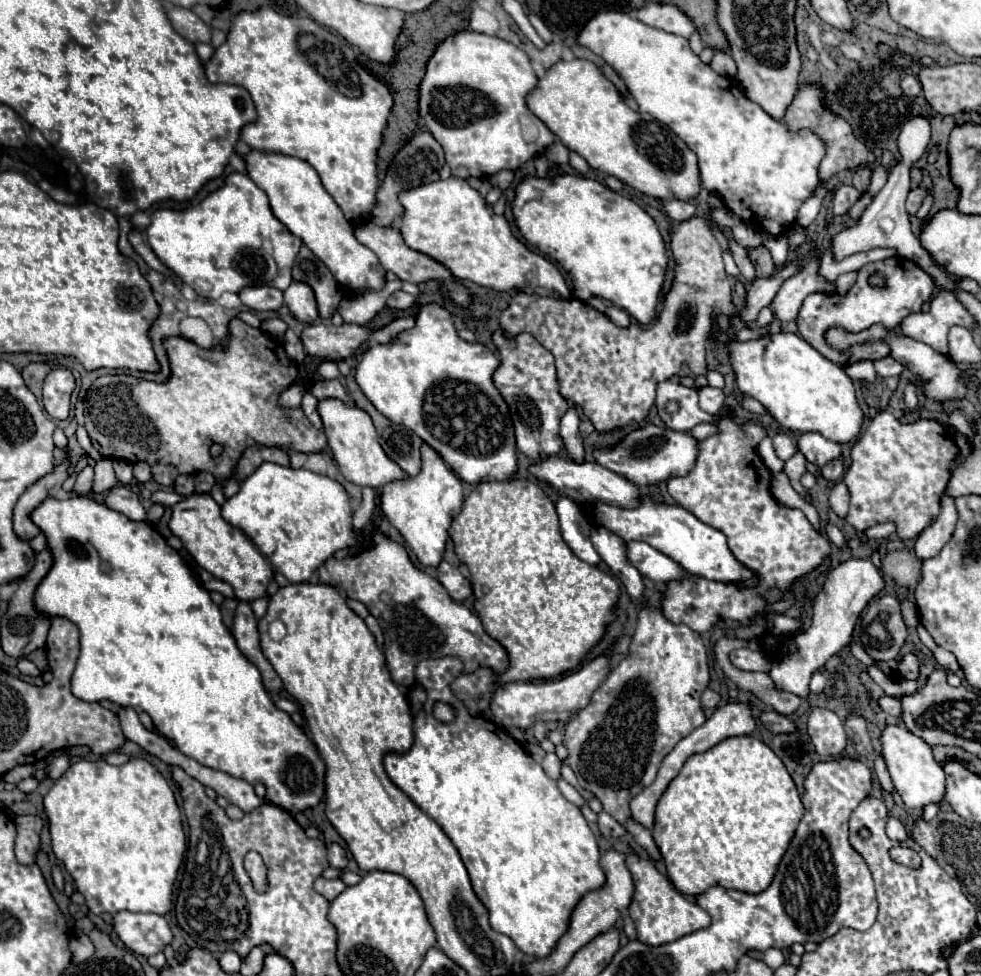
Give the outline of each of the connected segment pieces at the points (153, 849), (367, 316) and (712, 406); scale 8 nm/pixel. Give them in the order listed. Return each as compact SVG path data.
M131 758L121 766L111 766L103 760L79 760L47 792L45 812L49 816L53 852L73 876L89 912L117 914L129 910L161 916L171 912L173 888L187 848L185 832L173 790L147 760Z
M395 278L387 282L387 286L381 292L373 294L359 294L359 296L347 296L341 300L339 314L347 324L357 324L357 326L367 326L379 310L385 308L385 300L401 288L401 280Z
M705 386L699 390L699 405L702 410L709 412L709 414L717 414L723 408L723 402L725 402L723 390L711 388L711 386Z

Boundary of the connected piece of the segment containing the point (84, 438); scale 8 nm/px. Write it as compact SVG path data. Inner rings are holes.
M79 425L76 430L77 440L82 449L89 454L89 456L95 460L102 459L102 456L93 448L91 440L87 434L84 426Z

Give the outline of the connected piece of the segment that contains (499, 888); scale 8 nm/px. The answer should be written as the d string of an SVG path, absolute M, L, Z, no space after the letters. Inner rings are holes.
M459 658L423 660L417 664L417 682L427 692L423 710L415 716L413 748L403 754L387 754L385 770L389 778L427 814L431 816L455 848L469 872L473 892L489 910L489 924L495 932L509 936L517 948L529 956L547 958L559 938L567 932L571 914L579 900L605 884L605 872L599 866L599 846L585 822L581 810L567 802L543 768L513 740L507 732L481 718L471 716L455 696L451 696L449 682L461 674ZM445 702L453 706L455 718L451 722L433 720L433 706Z

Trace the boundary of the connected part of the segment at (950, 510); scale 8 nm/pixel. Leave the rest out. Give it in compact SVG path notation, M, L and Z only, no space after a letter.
M943 496L941 498L941 514L939 518L929 524L917 538L915 542L915 552L921 560L937 556L943 548L943 544L947 544L947 540L951 540L951 532L955 530L955 522L957 522L957 512L955 512L955 504L953 498Z

